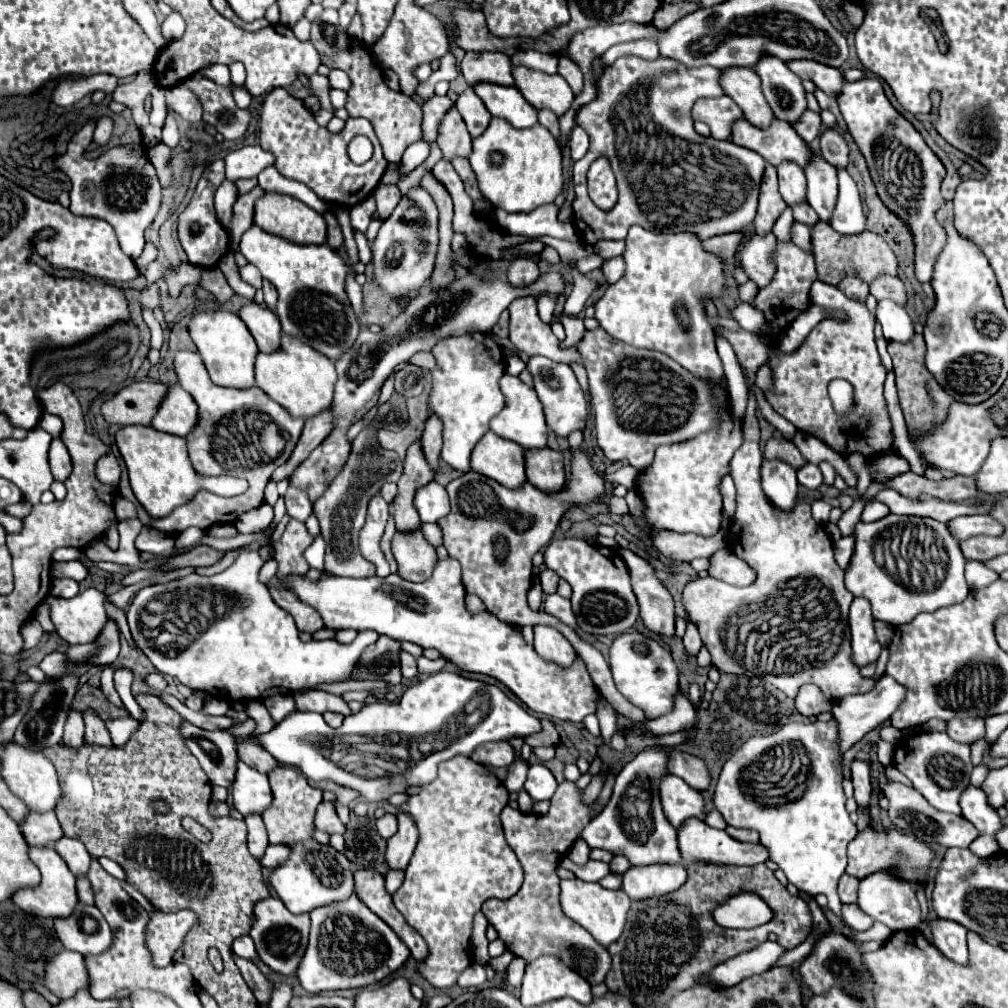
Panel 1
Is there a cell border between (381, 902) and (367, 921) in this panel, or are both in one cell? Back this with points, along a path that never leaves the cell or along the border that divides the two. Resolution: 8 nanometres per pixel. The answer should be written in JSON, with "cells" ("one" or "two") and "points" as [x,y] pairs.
{"cells":"two","points":[[355,894],[372,913],[378,915],[382,921],[385,921],[394,930],[394,933],[408,946],[411,955]]}

